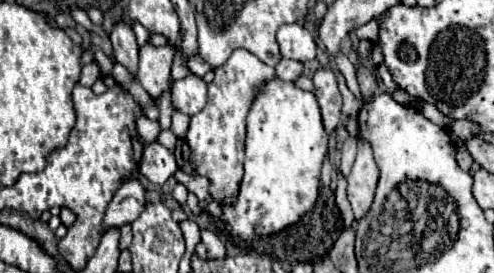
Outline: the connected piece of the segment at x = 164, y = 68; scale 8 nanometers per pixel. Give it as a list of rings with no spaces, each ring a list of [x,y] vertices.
[[[147,41],[143,47],[139,47],[137,79],[143,85],[143,89],[155,99],[161,97],[165,89],[169,89],[171,61],[173,61],[173,49],[169,45],[155,47],[151,45],[151,41]]]

